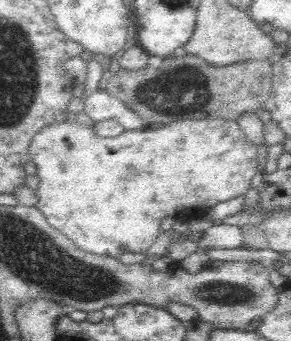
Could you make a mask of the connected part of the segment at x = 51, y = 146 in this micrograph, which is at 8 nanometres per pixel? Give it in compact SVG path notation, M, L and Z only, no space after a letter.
M188 119L188 121L174 121L157 130L149 130L147 127L144 127L143 129L125 131L119 137L114 138L100 138L96 136L93 128L86 128L86 126L78 122L72 123L67 120L64 123L60 123L60 125L50 125L48 129L44 127L42 133L38 133L36 139L32 141L29 153L32 161L38 167L37 175L40 181L40 188L36 192L39 200L36 207L40 209L43 215L46 215L48 223L54 229L62 231L82 251L117 258L128 251L146 252L156 241L156 237L160 233L161 221L165 217L176 219L178 213L188 211L189 209L209 211L212 207L219 203L224 203L228 199L244 196L246 191L254 186L252 179L257 175L258 171L257 147L245 137L245 133L239 128L236 120L224 121L223 119L214 119L214 121L210 121L209 119Z

